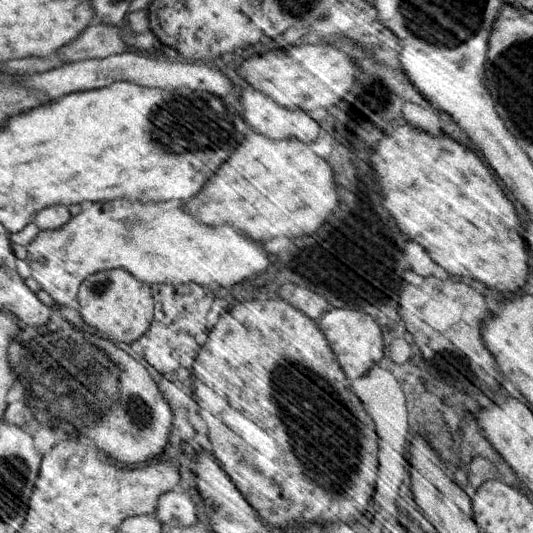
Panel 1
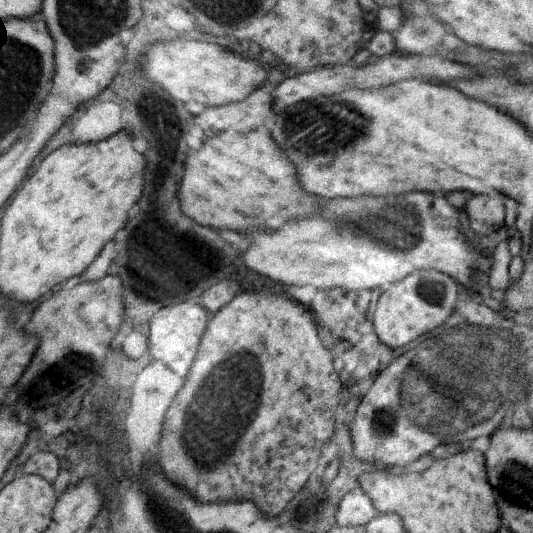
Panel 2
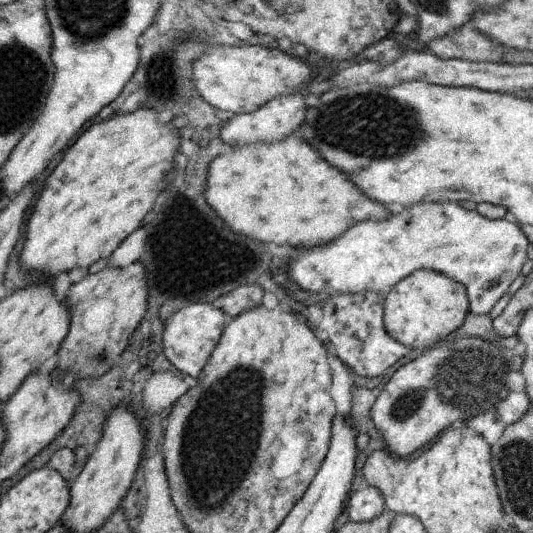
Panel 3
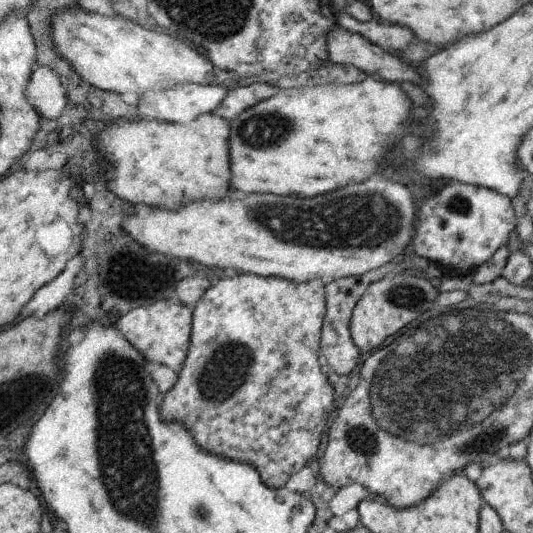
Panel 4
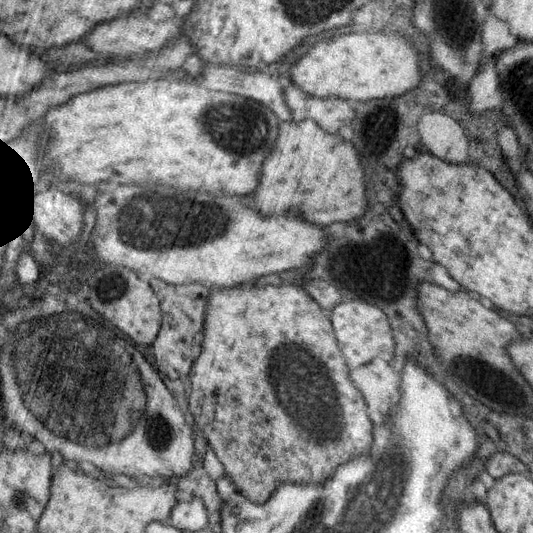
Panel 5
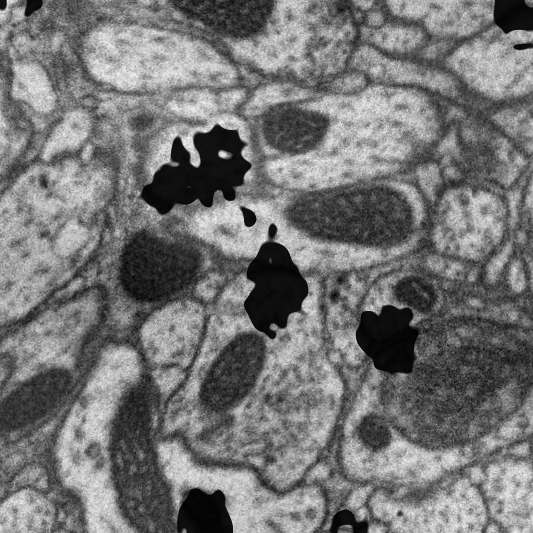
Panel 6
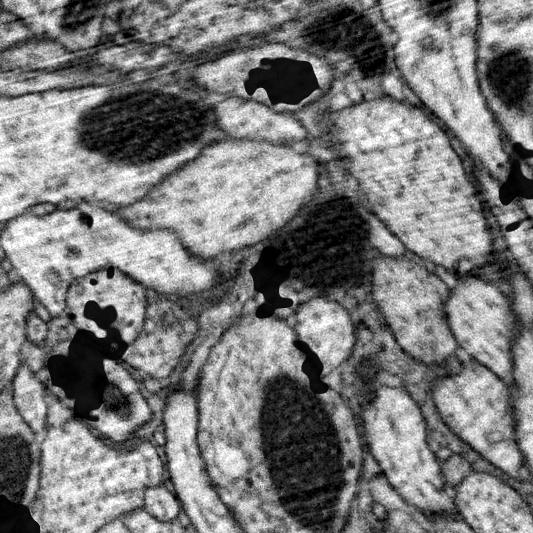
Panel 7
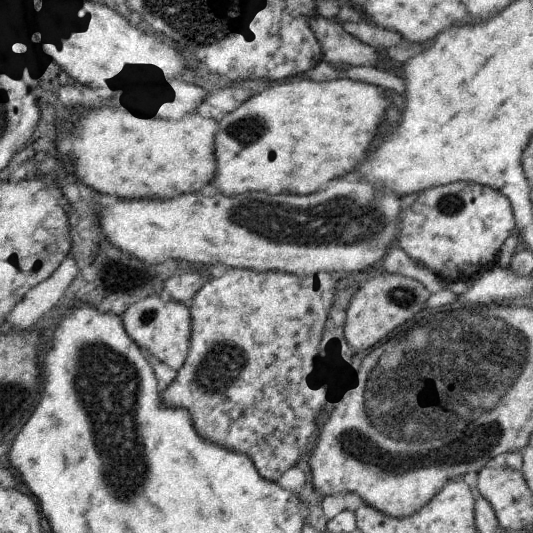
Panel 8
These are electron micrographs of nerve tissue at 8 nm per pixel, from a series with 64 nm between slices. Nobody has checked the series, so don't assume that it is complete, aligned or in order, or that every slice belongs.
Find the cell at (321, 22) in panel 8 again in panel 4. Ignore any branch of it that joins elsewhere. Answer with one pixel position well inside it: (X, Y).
(347, 48)

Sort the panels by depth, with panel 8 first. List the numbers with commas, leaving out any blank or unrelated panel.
8, 4, 6, 5, 2, 1, 3, 7

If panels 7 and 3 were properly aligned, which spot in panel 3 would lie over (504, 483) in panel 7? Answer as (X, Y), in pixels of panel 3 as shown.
(26, 477)

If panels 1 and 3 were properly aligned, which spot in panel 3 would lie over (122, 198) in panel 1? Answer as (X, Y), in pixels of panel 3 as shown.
(417, 195)

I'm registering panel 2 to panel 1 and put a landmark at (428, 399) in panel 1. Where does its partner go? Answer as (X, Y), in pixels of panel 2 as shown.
(108, 395)

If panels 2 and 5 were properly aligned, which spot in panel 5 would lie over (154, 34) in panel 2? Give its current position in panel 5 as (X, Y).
(379, 34)

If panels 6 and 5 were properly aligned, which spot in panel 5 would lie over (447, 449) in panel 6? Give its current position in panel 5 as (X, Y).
(90, 451)

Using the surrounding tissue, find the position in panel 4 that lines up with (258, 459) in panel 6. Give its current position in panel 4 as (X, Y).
(258, 466)

